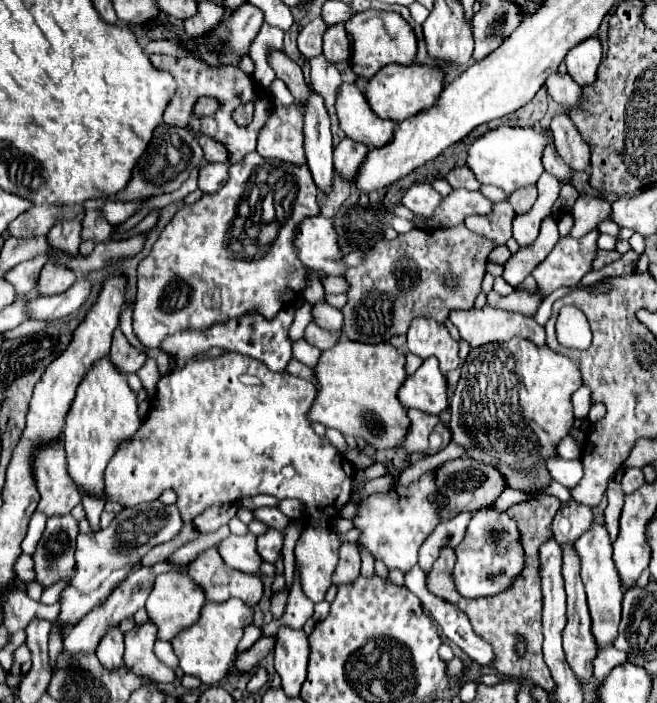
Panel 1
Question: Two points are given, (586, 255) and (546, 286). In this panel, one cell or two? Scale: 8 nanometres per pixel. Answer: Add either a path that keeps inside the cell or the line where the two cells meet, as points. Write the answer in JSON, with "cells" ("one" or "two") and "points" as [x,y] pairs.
{"cells":"one","points":[[570,271]]}

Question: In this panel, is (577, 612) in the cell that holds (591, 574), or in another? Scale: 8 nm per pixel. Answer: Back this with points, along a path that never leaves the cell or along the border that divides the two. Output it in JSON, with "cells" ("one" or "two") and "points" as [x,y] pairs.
{"cells":"two","points":[[575,542],[574,546],[581,562],[581,577],[587,594],[587,607],[591,616],[591,631],[599,651]]}

